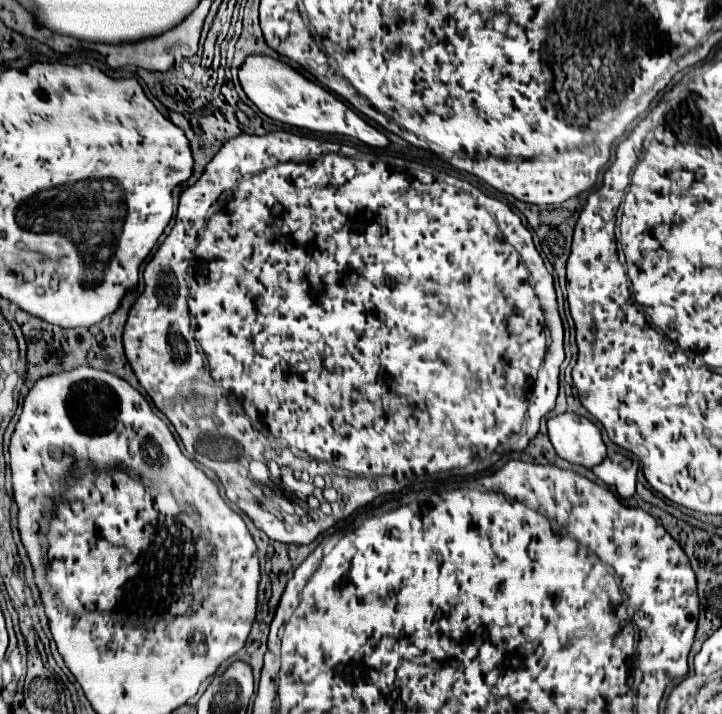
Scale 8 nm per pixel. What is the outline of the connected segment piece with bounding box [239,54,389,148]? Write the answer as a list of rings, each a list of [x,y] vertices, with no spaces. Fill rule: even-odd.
[[[253,54],[247,56],[243,66],[239,68],[239,82],[247,98],[269,118],[279,120],[283,124],[303,128],[303,130],[313,130],[313,132],[325,132],[325,134],[343,134],[357,138],[369,146],[375,148],[387,148],[389,138],[367,124],[353,108],[337,100],[333,94],[323,90],[319,84],[307,80],[303,74],[293,70],[289,64],[283,60],[275,60],[271,56],[263,54]]]

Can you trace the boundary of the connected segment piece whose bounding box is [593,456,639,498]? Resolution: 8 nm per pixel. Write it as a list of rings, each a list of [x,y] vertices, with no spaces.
[[[605,458],[601,464],[593,466],[593,474],[603,480],[607,486],[613,486],[621,498],[631,498],[635,494],[635,478],[637,478],[637,462],[629,466],[617,462],[615,458]]]

